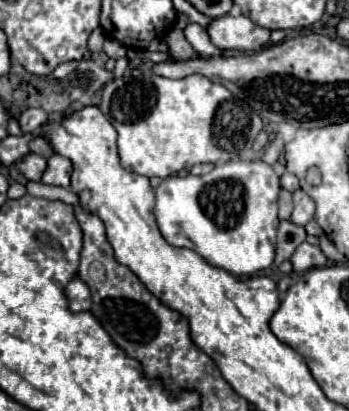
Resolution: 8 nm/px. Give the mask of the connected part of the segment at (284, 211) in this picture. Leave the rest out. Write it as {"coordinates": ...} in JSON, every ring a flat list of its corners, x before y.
{"coordinates":[[282,190,278,204,280,204,280,220,288,220,292,214,292,194,288,190]]}

